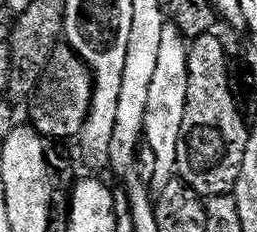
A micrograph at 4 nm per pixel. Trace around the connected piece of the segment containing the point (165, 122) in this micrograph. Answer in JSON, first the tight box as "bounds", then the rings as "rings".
{"bounds":[142,22,189,193],"rings":[[[167,22],[164,34],[160,37],[160,58],[156,64],[156,73],[152,76],[142,130],[145,146],[151,147],[153,155],[156,156],[156,177],[152,187],[158,193],[175,178],[178,170],[180,129],[184,129],[184,105],[188,105],[189,52],[188,41],[180,33],[178,24]]]}

